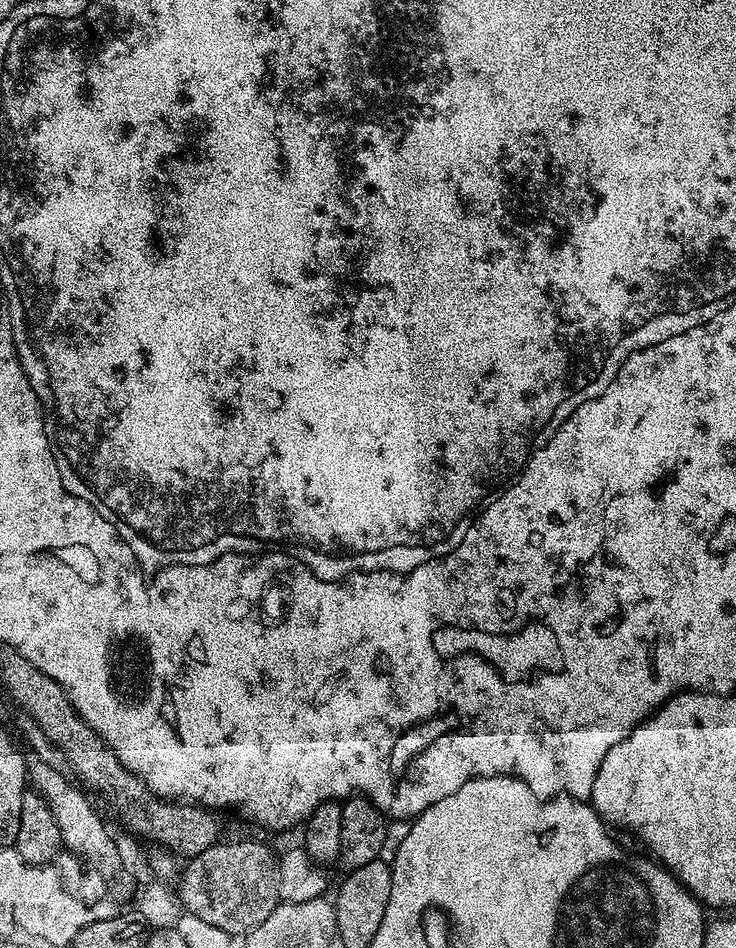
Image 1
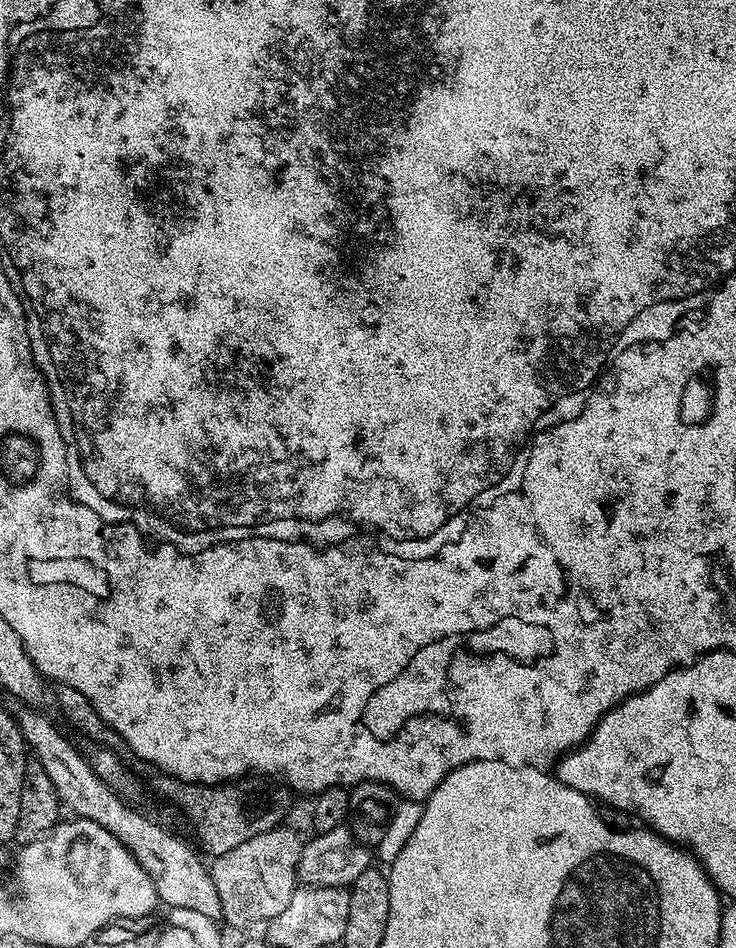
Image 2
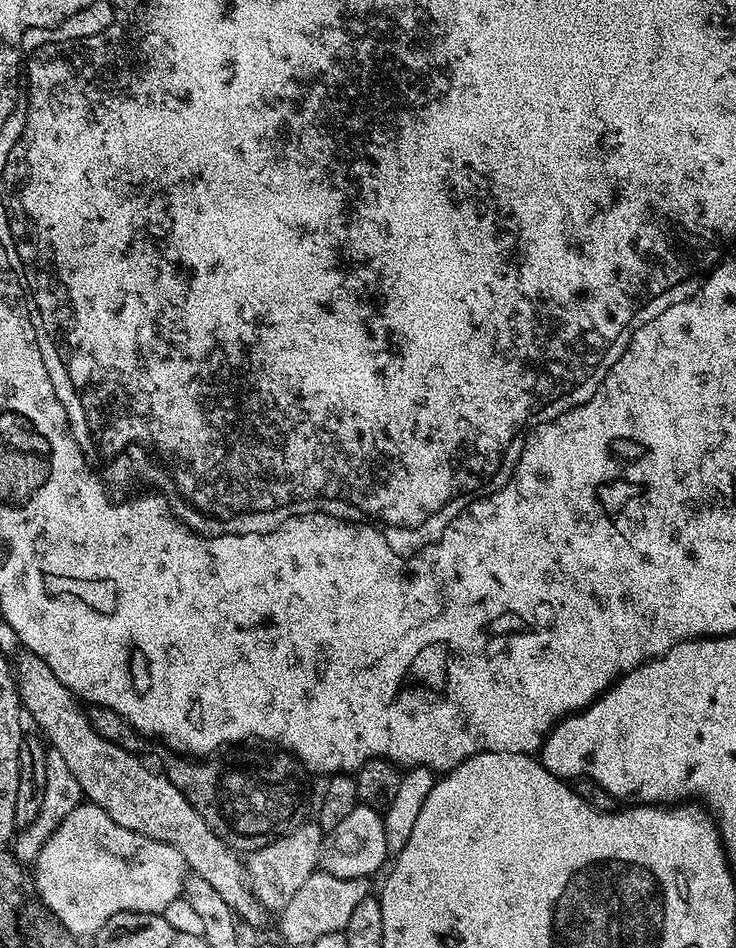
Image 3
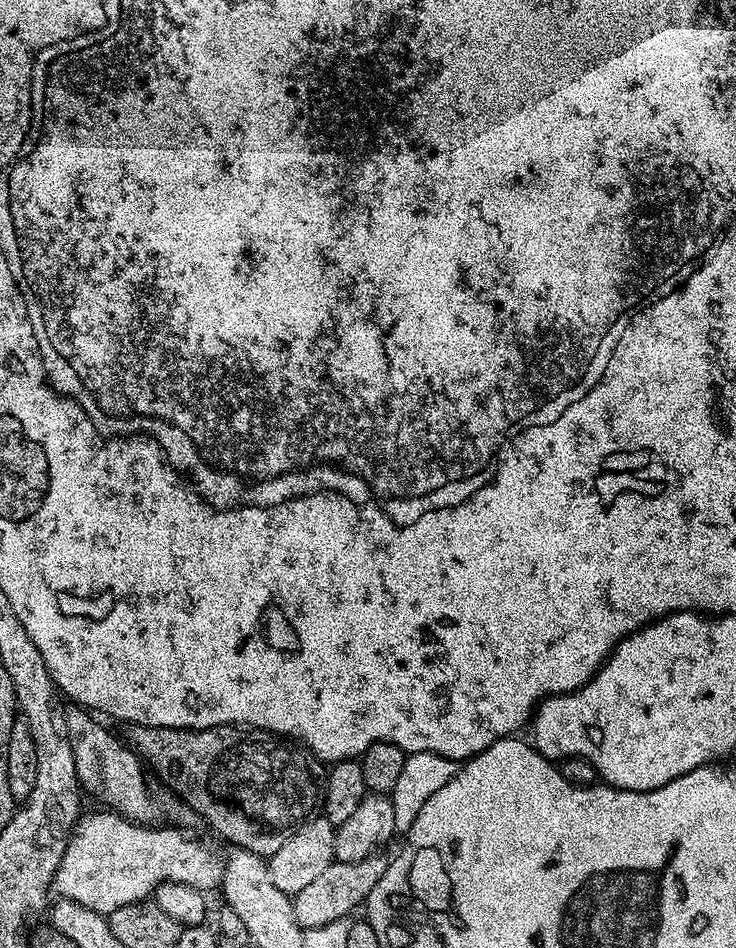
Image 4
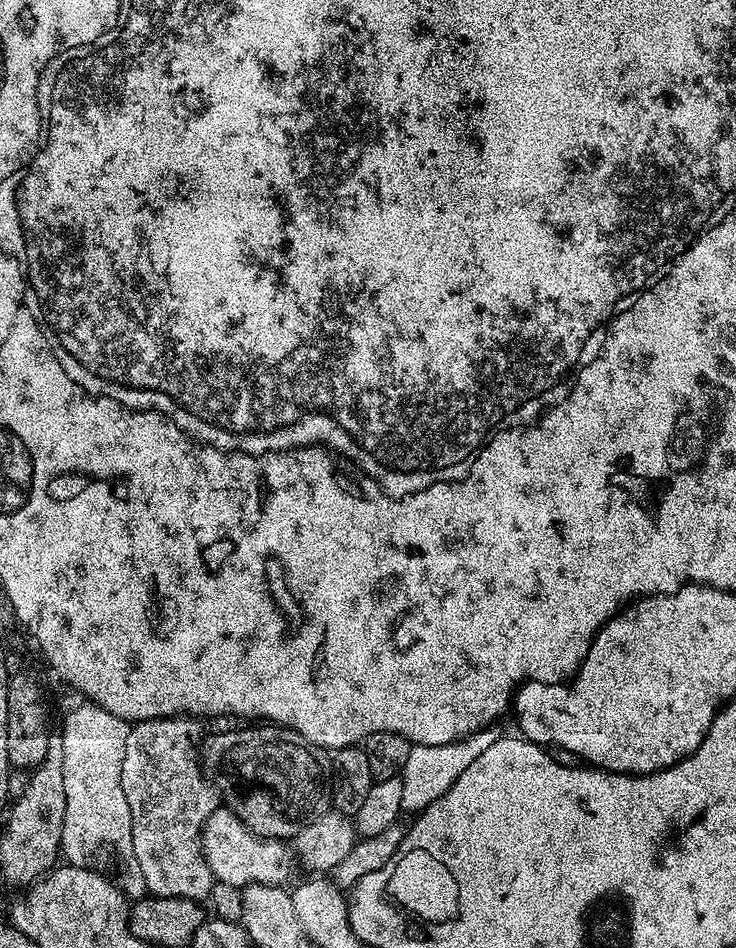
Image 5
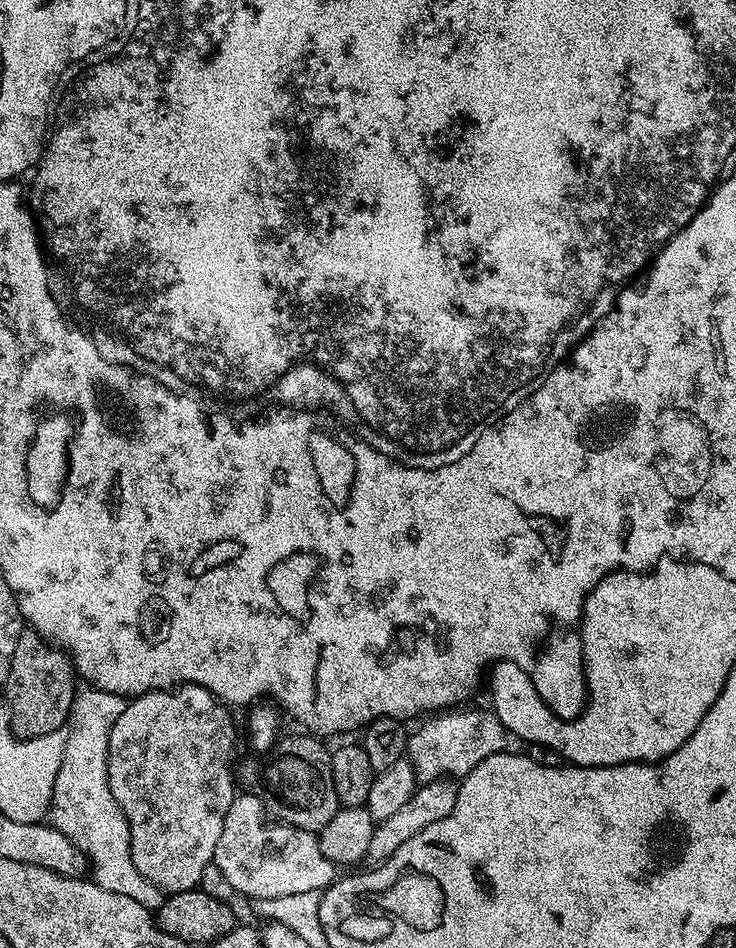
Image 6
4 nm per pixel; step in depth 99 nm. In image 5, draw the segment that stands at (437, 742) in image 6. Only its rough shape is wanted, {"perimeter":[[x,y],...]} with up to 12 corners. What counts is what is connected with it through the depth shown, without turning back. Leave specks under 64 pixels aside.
{"perimeter":[[495,727],[446,746],[413,744],[402,809],[430,806],[498,739]]}

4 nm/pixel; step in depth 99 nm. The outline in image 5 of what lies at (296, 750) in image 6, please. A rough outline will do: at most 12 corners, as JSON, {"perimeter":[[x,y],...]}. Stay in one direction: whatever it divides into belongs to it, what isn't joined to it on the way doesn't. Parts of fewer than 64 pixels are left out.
{"perimeter":[[279,726],[203,741],[223,807],[291,841],[332,803],[329,753]]}

